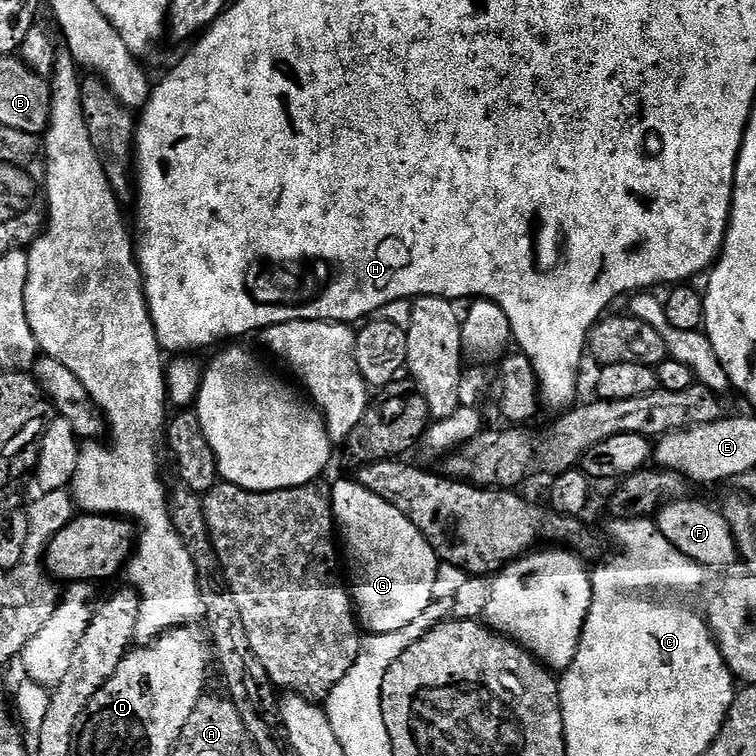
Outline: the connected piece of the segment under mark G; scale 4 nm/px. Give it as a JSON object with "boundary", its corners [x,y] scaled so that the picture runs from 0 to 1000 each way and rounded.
{"boundary":[[[470,634],[447,636],[437,649],[437,665],[454,729],[455,725],[460,729],[460,751],[466,755],[467,772],[463,787],[475,824],[483,832],[487,829],[488,837],[512,843],[517,843],[519,836],[542,829],[571,799],[571,782],[577,778],[577,746],[579,747],[577,729],[528,675],[480,646]]]}

